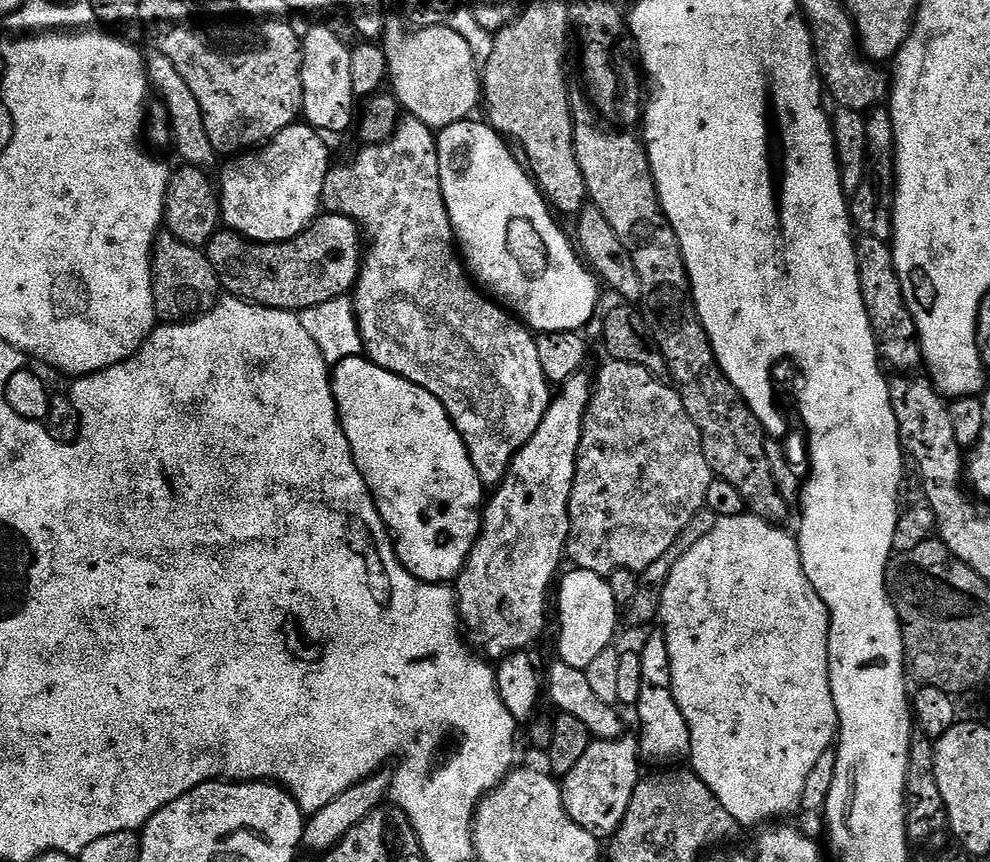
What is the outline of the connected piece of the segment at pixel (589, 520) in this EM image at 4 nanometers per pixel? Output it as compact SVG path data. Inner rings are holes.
M609 359L607 363L600 368L600 380L598 376L594 384L592 401L584 419L584 429L578 446L574 486L570 494L570 534L566 545L567 559L572 559L576 568L590 570L605 578L618 570L643 574L650 566L654 566L654 562L658 562L658 558L662 558L662 554L666 554L666 550L674 546L682 530L686 530L686 522L690 522L690 518L694 518L694 514L698 514L700 509L705 507L706 490L710 490L710 482L714 478L710 462L706 462L706 454L702 450L702 438L698 426L694 426L690 414L686 414L686 406L675 387L657 378L653 372L647 372L642 366L634 366L630 362L614 359Z

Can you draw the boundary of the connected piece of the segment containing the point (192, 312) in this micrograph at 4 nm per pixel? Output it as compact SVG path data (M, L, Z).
M167 230L157 235L152 253L152 289L156 314L161 321L174 324L191 322L215 308L222 296L220 279L207 255L199 247L187 245Z

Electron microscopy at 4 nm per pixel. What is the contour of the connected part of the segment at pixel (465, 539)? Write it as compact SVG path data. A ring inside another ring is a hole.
M363 355L346 358L341 364L335 365L331 378L332 393L336 396L336 409L340 411L340 425L350 442L352 457L370 490L373 502L376 503L378 514L382 518L389 536L392 537L392 547L396 550L396 557L400 560L401 566L413 578L422 580L425 584L443 584L455 581L460 571L464 569L464 563L468 561L468 556L480 533L481 509L486 503L486 485L478 478L478 470L474 470L474 462L470 462L470 454L466 450L458 430L452 424L452 420L446 414L442 402L438 402L438 398L434 398L434 394L430 394L422 386L418 386L390 370L382 370L382 366L378 366Z

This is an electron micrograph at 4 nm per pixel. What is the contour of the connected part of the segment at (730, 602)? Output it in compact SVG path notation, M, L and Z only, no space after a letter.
M745 514L743 516L722 516L719 517L714 526L714 530L710 530L710 534L706 534L706 538L702 538L699 542L694 542L694 546L690 546L690 550L686 550L679 558L678 562L670 570L670 574L666 578L666 582L659 589L660 594L660 615L659 623L662 625L666 647L669 650L670 674L672 675L672 688L674 701L677 702L682 712L682 717L686 720L686 726L689 727L690 734L690 763L691 771L698 774L698 778L702 778L702 782L706 782L706 786L710 786L710 790L718 798L718 802L722 802L722 806L726 806L730 816L734 818L737 825L744 824L760 824L767 825L769 822L776 822L779 816L788 816L793 811L799 809L800 799L802 798L802 785L806 783L806 778L810 774L810 769L818 762L818 758L822 758L822 754L826 754L833 747L834 741L838 736L840 723L838 722L838 714L834 706L834 698L830 690L830 662L828 661L828 635L830 634L830 618L828 617L828 607L826 602L822 602L822 598L818 594L818 590L814 590L814 586L810 582L810 578L806 578L806 570L802 566L802 558L800 557L800 545L797 537L792 536L788 532L783 532L783 527L775 524L767 524L765 520L760 520L757 516Z

